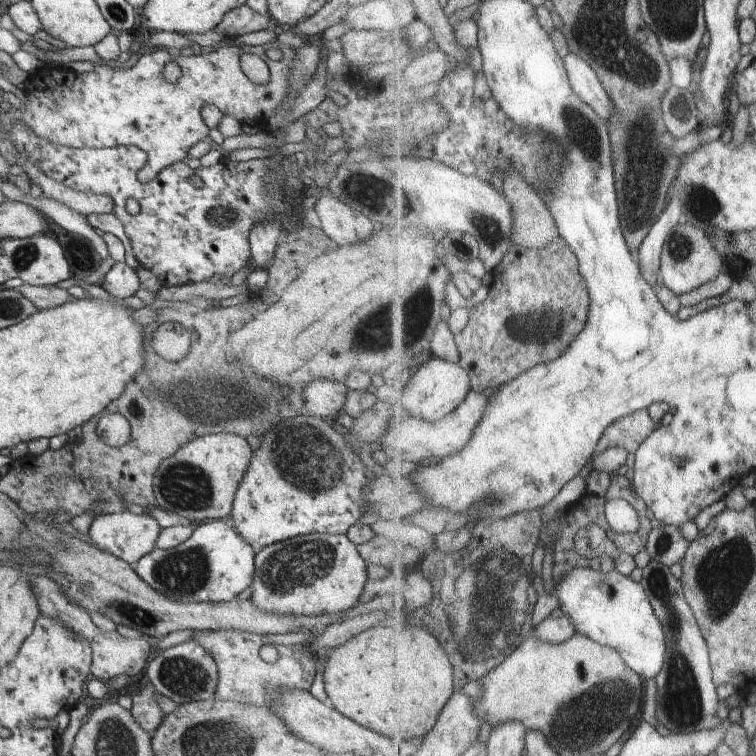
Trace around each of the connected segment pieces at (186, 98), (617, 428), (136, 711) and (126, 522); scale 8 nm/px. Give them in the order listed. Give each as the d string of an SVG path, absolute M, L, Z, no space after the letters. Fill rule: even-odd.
M278 40L258 46L224 46L206 54L191 56L172 56L168 49L148 52L140 56L131 68L116 70L111 66L94 63L94 70L90 72L71 72L66 67L46 64L38 72L30 73L24 82L25 101L20 100L20 107L16 110L19 118L36 134L50 142L76 149L86 148L114 148L115 146L130 146L133 144L147 154L146 164L137 171L138 180L142 183L150 182L168 165L187 160L188 151L198 142L208 137L209 128L204 124L200 110L204 104L214 104L223 114L236 118L240 123L252 122L260 128L269 127L268 118L276 108L286 100L290 86L290 70L292 70L294 49L284 46ZM240 54L256 54L260 56L270 68L270 82L254 84L240 68ZM167 62L177 62L181 68L178 82L167 82L164 78L164 65Z
M650 408L628 414L626 418L609 426L601 438L597 454L602 454L614 446L626 447L630 452L636 454L659 426L660 422L654 418Z
M152 683L142 688L138 694L132 698L132 708L130 710L134 722L144 729L144 732L152 734L158 728L165 714L160 710L160 705L156 702L156 694L159 693Z
M128 509L117 513L102 513L92 521L89 528L88 536L92 540L92 545L108 552L116 558L121 558L133 565L140 560L140 557L146 556L157 546L158 536L160 536L160 524L144 511L141 514L133 514Z

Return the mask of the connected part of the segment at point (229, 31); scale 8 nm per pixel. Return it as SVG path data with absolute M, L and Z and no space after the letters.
M244 4L226 13L222 22L216 26L215 32L228 38L238 37L268 28L272 19L270 15L262 16Z

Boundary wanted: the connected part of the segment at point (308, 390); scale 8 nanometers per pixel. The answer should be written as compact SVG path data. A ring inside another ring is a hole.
M318 378L310 384L300 388L305 409L325 419L335 420L344 408L346 392L349 388L338 380L326 380Z

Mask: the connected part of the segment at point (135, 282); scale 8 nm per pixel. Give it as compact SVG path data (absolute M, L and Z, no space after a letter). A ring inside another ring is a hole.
M124 261L114 264L100 285L114 298L129 299L136 294L140 282L134 268L130 268Z

